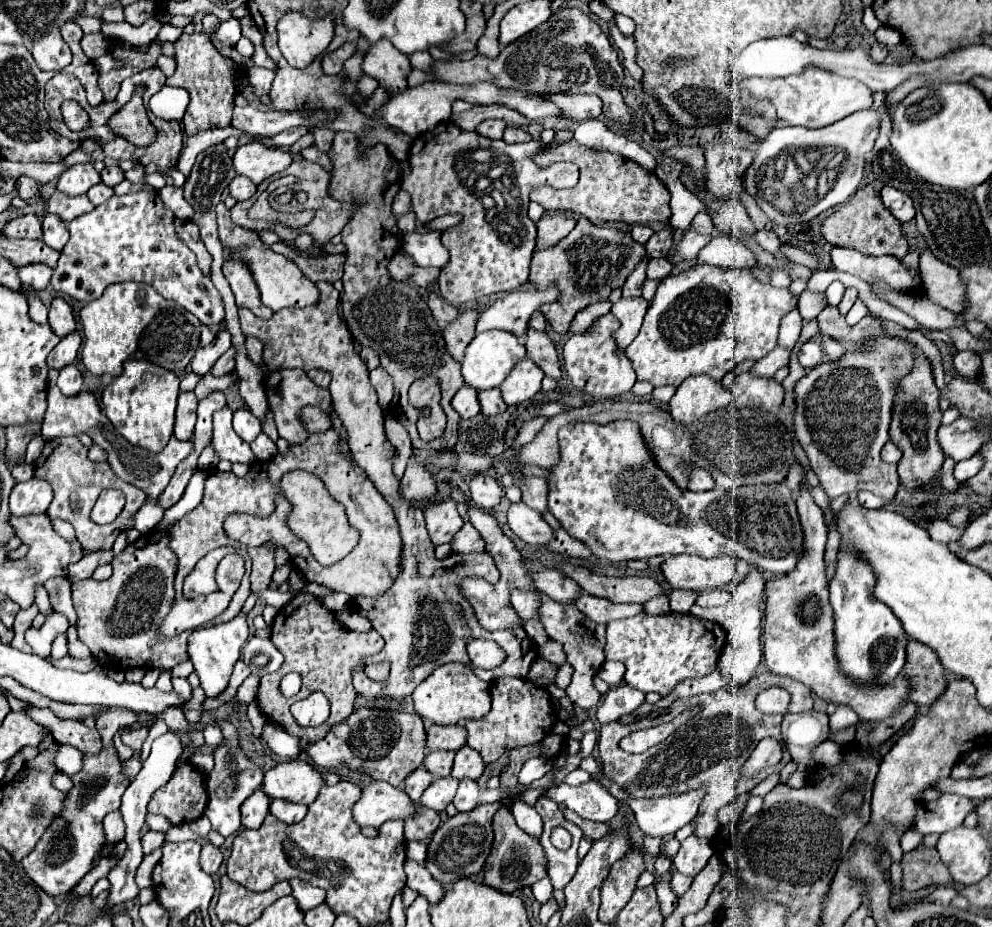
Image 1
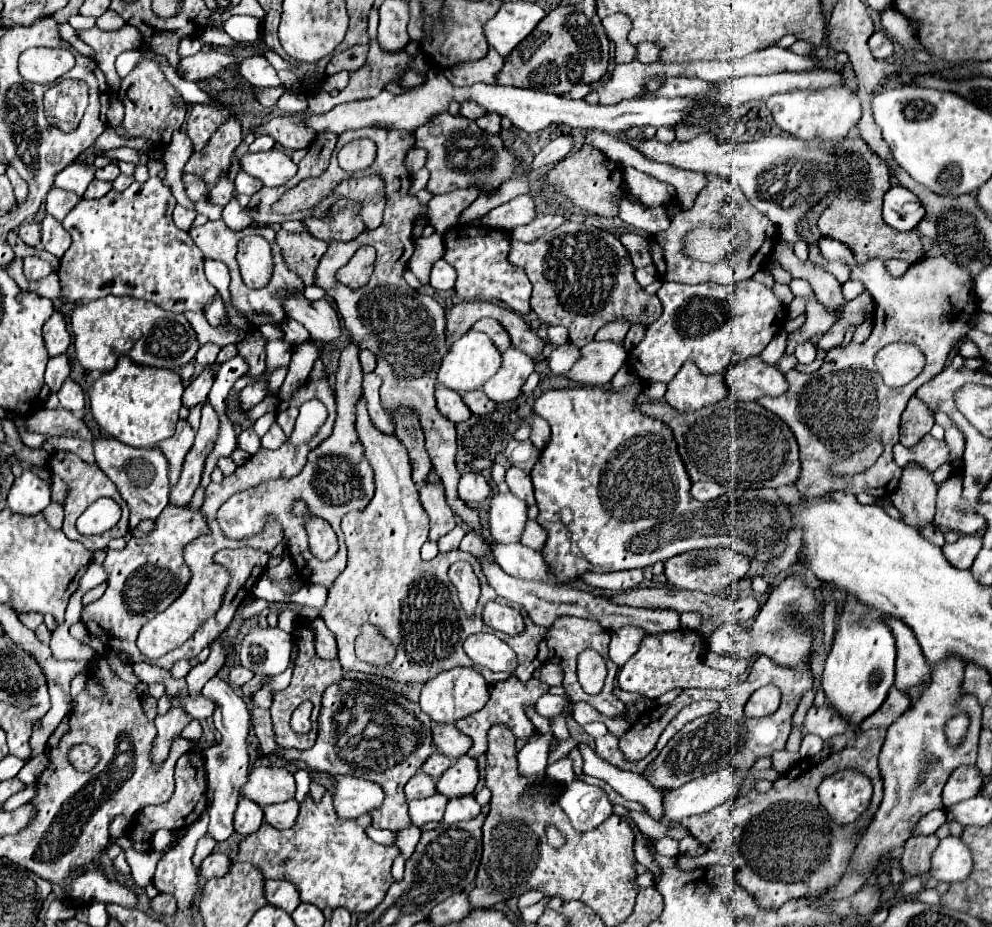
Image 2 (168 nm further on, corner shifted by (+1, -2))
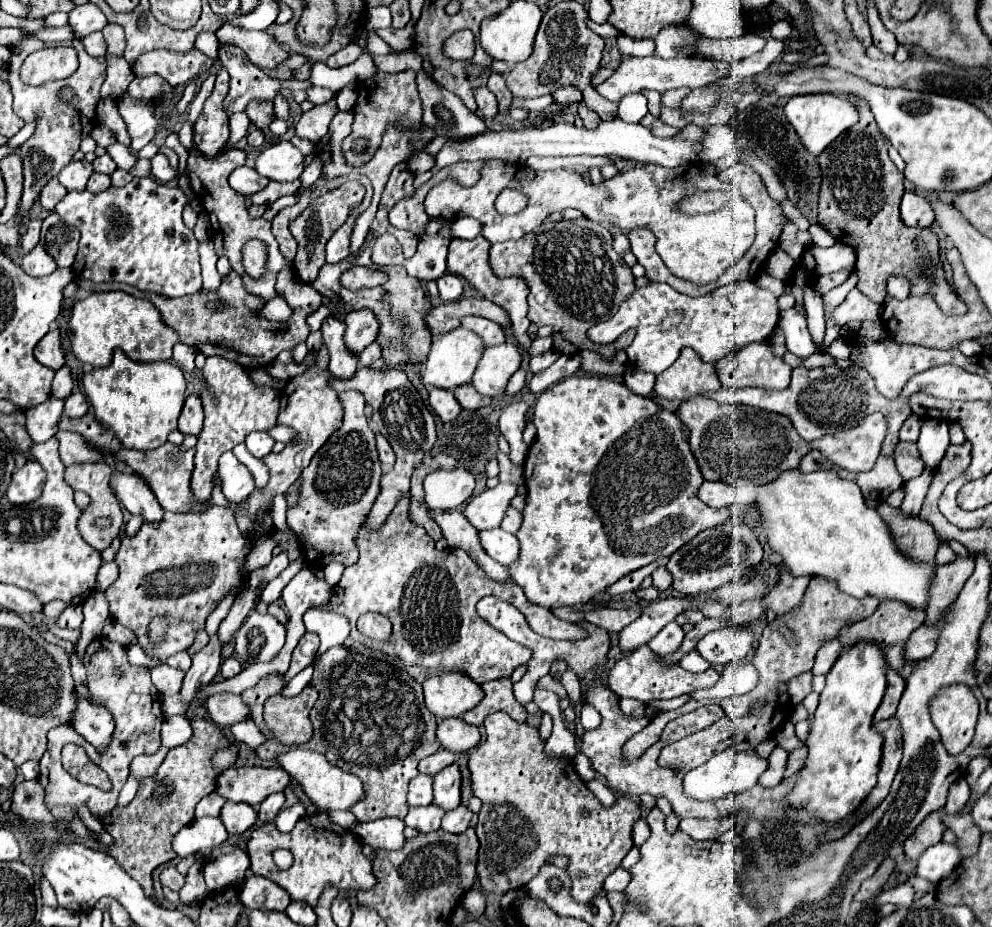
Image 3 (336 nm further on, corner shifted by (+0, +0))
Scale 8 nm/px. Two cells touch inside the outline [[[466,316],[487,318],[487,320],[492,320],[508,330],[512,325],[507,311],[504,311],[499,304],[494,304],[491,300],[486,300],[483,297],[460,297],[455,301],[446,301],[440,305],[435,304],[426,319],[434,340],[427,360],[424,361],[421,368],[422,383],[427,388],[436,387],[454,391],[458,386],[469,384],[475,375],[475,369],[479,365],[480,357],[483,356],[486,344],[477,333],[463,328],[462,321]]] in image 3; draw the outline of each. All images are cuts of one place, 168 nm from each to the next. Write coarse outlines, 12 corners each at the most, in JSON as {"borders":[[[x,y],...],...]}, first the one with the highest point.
{"borders":[[[483,297],[435,304],[426,321],[432,337],[459,328],[466,316],[508,330],[507,311]],[[462,325],[434,337],[423,385],[469,384],[486,344]]]}

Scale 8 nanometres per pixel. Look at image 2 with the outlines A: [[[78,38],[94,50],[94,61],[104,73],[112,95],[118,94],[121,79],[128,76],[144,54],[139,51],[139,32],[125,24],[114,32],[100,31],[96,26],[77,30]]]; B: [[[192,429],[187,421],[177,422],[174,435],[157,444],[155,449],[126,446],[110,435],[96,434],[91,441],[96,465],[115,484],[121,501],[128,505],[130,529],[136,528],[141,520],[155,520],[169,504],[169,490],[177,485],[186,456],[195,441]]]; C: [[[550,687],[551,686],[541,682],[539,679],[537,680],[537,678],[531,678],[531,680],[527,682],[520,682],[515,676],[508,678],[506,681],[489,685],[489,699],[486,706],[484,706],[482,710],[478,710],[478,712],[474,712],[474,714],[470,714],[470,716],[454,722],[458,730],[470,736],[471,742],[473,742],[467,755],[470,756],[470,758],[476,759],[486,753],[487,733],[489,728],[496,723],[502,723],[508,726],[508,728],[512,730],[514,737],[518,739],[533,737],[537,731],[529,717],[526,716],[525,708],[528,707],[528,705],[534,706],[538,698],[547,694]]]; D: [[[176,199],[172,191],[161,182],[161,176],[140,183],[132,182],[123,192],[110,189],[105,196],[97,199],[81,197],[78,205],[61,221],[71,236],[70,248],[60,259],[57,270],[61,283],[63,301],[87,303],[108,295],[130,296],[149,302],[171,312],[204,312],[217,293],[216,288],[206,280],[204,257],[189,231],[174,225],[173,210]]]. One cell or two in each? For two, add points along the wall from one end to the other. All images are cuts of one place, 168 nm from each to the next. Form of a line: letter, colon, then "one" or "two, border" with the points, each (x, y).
A: two, border (138, 50), (125, 50), (115, 58), (114, 70), (121, 78)
B: two, border (155, 449), (161, 453), (166, 461), (168, 484), (171, 487)
C: one
D: one

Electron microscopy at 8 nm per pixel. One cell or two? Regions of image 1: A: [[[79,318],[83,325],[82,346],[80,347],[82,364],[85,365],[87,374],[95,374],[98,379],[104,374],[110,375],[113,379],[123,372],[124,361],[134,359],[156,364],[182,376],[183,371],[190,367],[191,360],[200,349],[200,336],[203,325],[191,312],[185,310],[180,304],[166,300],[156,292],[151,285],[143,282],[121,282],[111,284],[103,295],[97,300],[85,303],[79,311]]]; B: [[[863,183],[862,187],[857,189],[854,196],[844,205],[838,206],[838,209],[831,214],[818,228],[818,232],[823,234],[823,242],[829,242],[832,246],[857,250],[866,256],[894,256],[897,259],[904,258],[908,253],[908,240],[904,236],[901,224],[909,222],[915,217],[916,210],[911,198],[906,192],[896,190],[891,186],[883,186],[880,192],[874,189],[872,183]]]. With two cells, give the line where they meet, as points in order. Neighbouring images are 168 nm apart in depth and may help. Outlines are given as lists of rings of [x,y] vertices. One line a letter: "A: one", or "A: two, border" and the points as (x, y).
A: one
B: two, border (878, 192), (884, 207), (901, 223)

